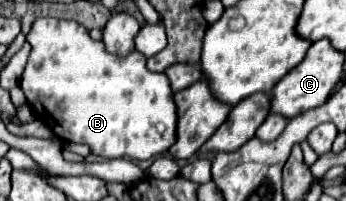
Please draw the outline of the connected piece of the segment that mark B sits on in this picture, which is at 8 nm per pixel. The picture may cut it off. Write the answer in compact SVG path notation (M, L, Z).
M52 16L36 18L26 40L32 44L32 52L24 68L20 88L36 112L34 116L50 126L58 138L66 142L88 144L90 152L102 158L128 156L132 160L148 160L166 152L174 144L176 104L168 78L166 74L150 72L142 52L132 50L126 54L126 58L118 58L118 54L110 54L104 48L102 40L90 38L82 24L74 20L58 20Z

